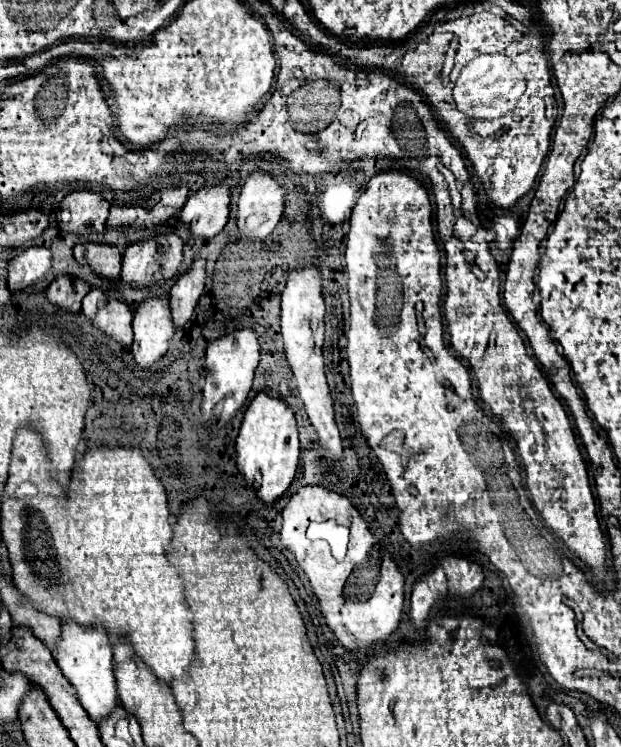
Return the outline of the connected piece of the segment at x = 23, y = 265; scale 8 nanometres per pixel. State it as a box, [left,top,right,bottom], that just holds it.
[9,247,53,291]

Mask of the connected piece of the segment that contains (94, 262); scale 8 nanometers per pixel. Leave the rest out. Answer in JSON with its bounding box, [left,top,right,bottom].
[77,243,121,281]

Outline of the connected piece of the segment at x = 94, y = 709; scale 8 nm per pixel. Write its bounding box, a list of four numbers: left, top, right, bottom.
[55,621,117,725]

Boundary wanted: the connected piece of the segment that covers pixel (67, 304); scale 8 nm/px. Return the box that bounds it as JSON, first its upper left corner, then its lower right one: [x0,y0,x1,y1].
[45,275,89,313]

